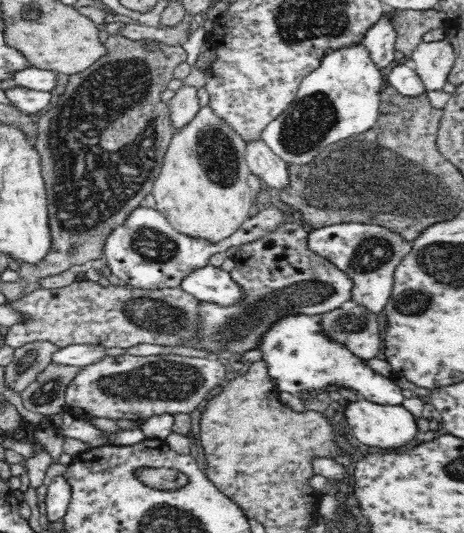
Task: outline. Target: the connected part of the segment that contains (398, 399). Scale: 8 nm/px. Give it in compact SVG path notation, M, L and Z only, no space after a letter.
M293 316L278 321L260 341L260 350L264 352L264 361L268 365L269 375L280 391L306 391L324 386L345 386L372 403L381 406L401 405L404 397L398 385L390 378L373 373L364 365L364 359L358 359L343 346L330 343L320 333L318 316Z

